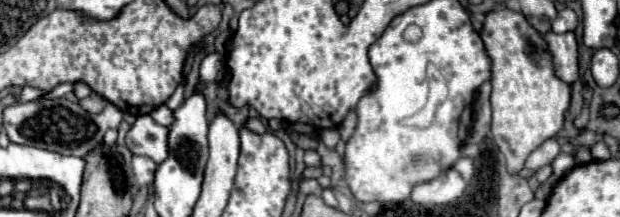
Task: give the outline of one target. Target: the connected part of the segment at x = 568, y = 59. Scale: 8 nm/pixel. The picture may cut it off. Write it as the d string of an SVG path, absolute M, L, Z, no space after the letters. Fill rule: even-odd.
M547 33L545 35L549 49L555 59L555 71L557 77L563 79L567 85L575 83L579 77L579 65L577 65L577 39L575 33Z

